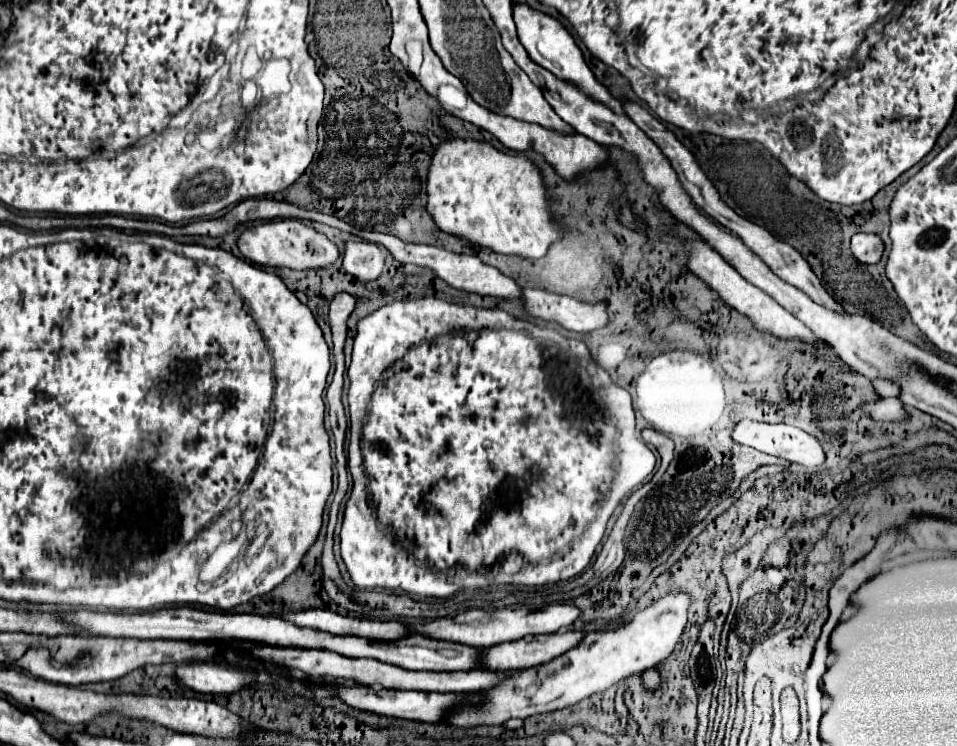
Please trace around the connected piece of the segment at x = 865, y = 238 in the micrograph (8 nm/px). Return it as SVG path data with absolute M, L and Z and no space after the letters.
M857 233L851 237L851 253L859 263L877 263L883 255L883 243L877 235Z

